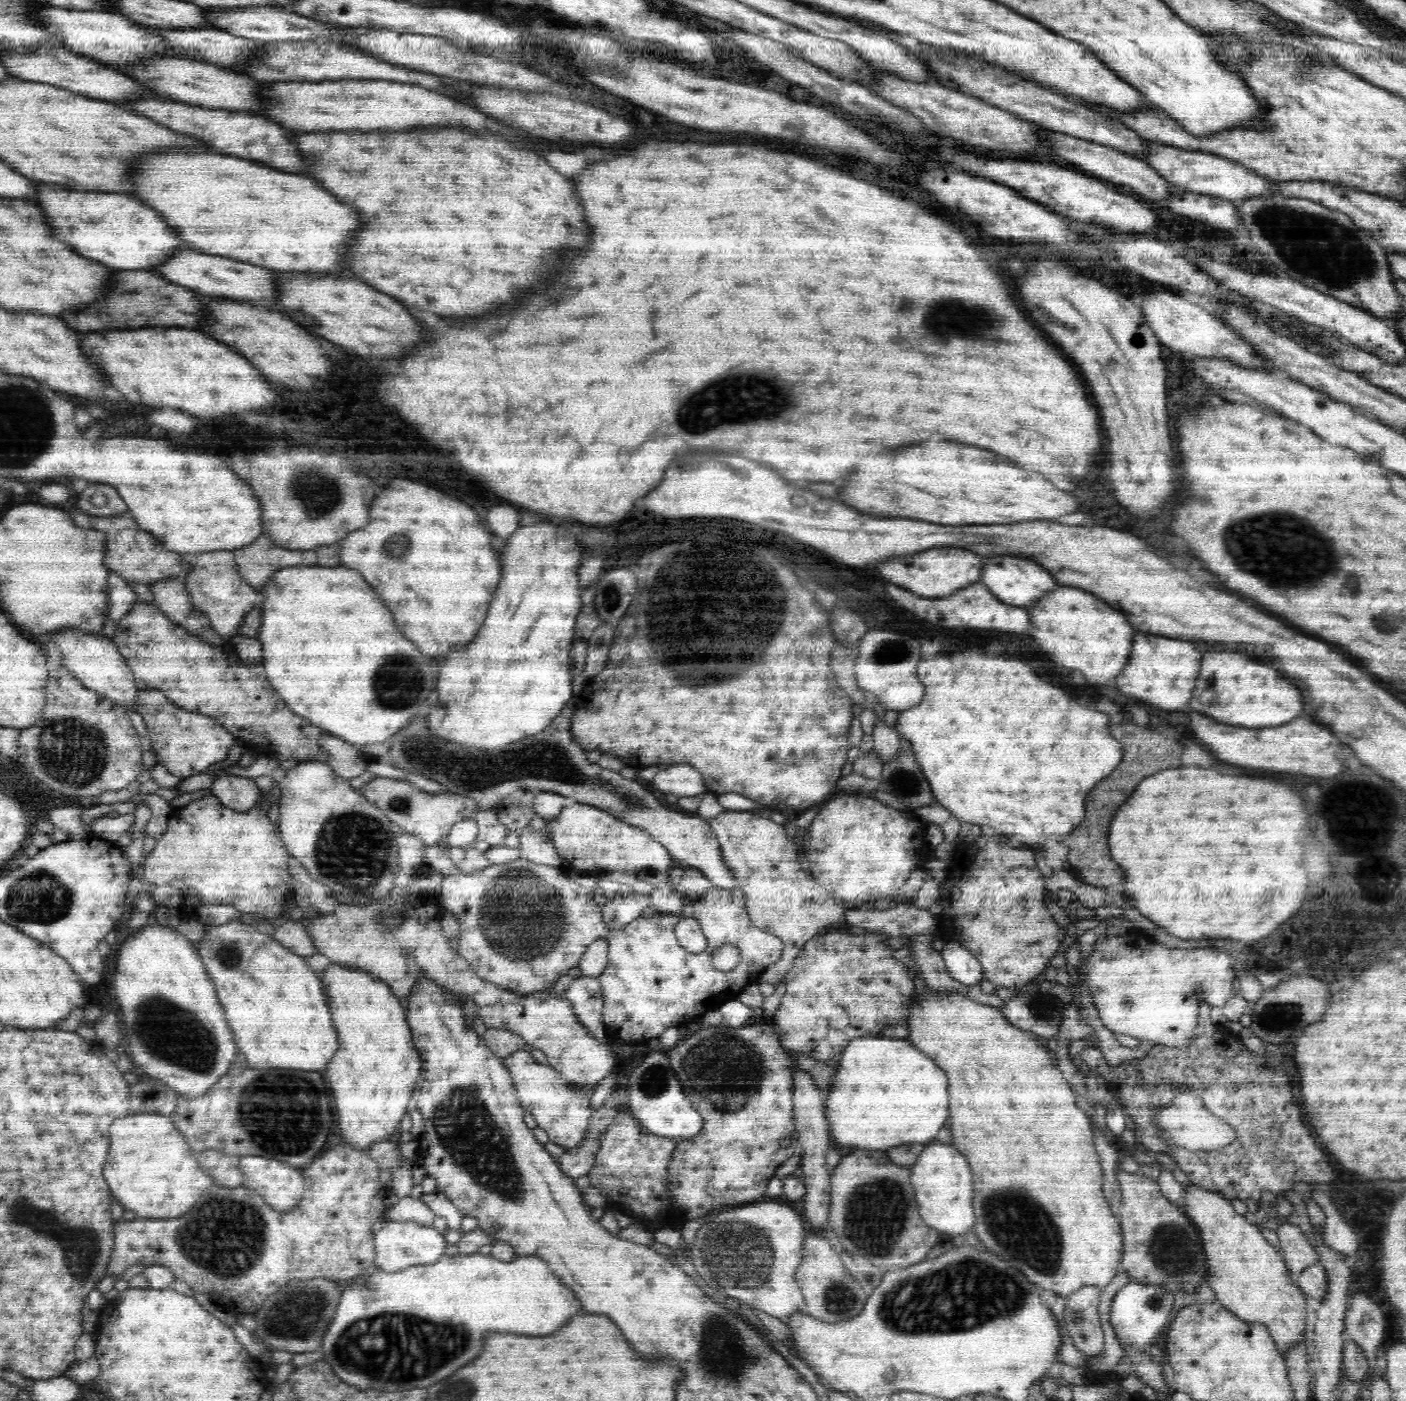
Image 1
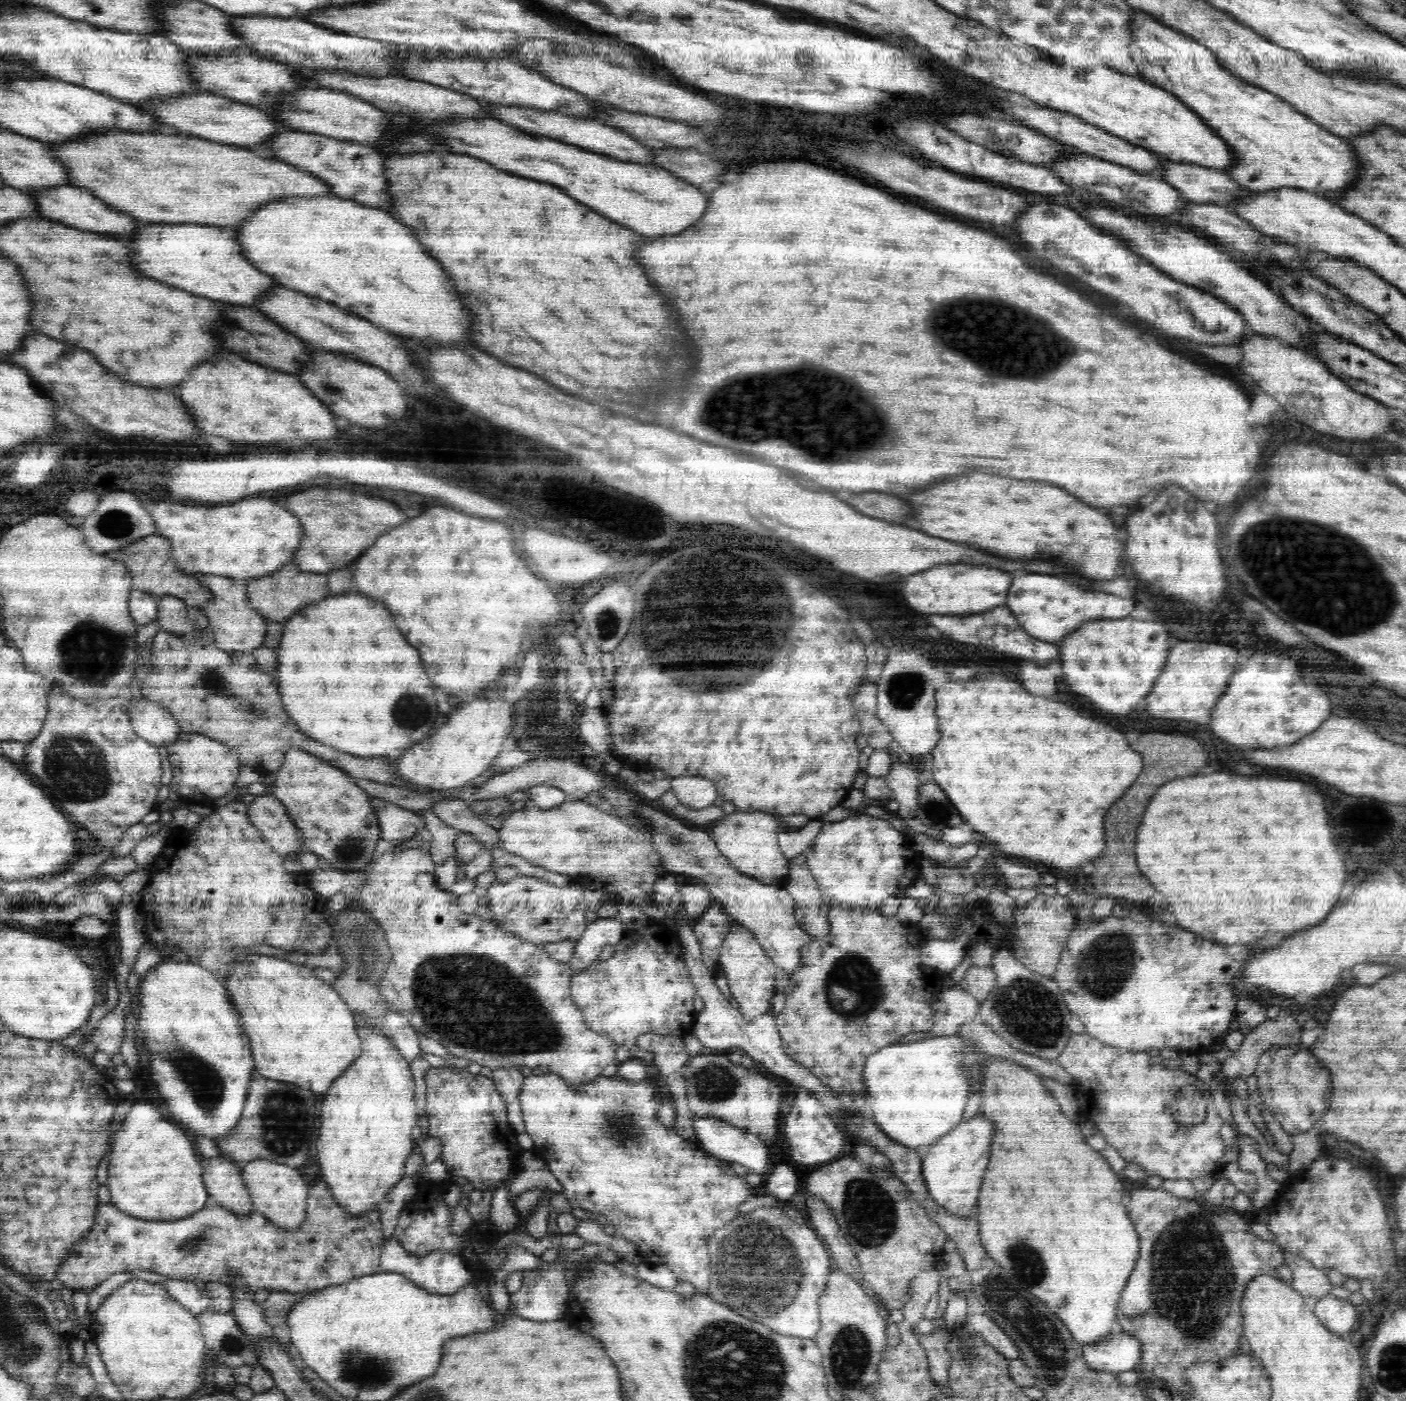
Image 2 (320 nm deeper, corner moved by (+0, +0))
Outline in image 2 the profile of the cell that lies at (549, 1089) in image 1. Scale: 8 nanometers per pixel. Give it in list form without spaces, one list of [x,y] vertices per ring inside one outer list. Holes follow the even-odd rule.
[[[558,1074],[530,1075],[524,1078],[524,1084],[522,1084],[518,1102],[521,1103],[523,1110],[526,1132],[530,1134],[532,1138],[533,1154],[539,1156],[539,1158],[546,1163],[550,1172],[554,1173],[554,1179],[562,1185],[561,1192],[571,1206],[583,1215],[589,1213],[602,1216],[605,1222],[612,1224],[615,1228],[619,1228],[620,1236],[623,1236],[631,1243],[634,1242],[634,1244],[638,1246],[641,1255],[646,1259],[650,1259],[654,1264],[661,1263],[668,1265],[670,1270],[672,1270],[679,1279],[690,1282],[690,1284],[694,1286],[696,1293],[707,1294],[711,1280],[708,1238],[710,1238],[716,1230],[722,1228],[724,1224],[728,1224],[730,1220],[738,1218],[738,1216],[741,1215],[740,1206],[742,1206],[750,1196],[760,1191],[748,1184],[744,1177],[735,1176],[729,1169],[718,1164],[717,1158],[706,1153],[693,1143],[688,1142],[674,1126],[664,1126],[656,1117],[656,1112],[658,1112],[658,1108],[662,1102],[658,1100],[654,1086],[650,1086],[644,1081],[632,1082],[618,1076],[606,1077],[602,1075],[591,1080],[584,1088],[579,1088],[578,1086],[566,1084],[566,1081]]]

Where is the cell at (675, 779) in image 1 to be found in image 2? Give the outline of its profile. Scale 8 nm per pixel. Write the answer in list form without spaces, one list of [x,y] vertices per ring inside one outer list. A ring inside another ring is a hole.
[[[676,776],[671,778],[671,790],[679,802],[694,810],[714,804],[717,790],[710,780],[701,776]]]

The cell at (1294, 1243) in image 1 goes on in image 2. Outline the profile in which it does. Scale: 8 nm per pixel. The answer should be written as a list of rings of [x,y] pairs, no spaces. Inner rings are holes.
[[[1284,1251],[1284,1257],[1286,1257],[1285,1263],[1292,1272],[1293,1279],[1290,1285],[1300,1296],[1304,1298],[1313,1296],[1318,1299],[1330,1294],[1333,1286],[1326,1272],[1316,1268],[1309,1260],[1304,1260],[1289,1252]]]

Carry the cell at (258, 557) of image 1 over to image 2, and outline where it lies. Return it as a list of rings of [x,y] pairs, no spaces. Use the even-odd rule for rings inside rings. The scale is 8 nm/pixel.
[[[294,562],[284,564],[274,574],[248,581],[246,592],[248,593],[248,601],[260,616],[270,621],[280,622],[283,625],[288,622],[290,616],[294,616],[296,612],[300,612],[308,604],[318,604],[320,600],[324,600],[326,596],[330,595],[328,594],[327,573],[312,574],[311,572],[304,572]]]

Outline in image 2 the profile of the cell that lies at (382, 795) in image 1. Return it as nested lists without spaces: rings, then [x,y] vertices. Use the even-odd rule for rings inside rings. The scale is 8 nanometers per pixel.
[[[378,797],[370,799],[378,817],[381,838],[392,843],[401,843],[424,828],[425,824],[419,812],[396,806]]]

